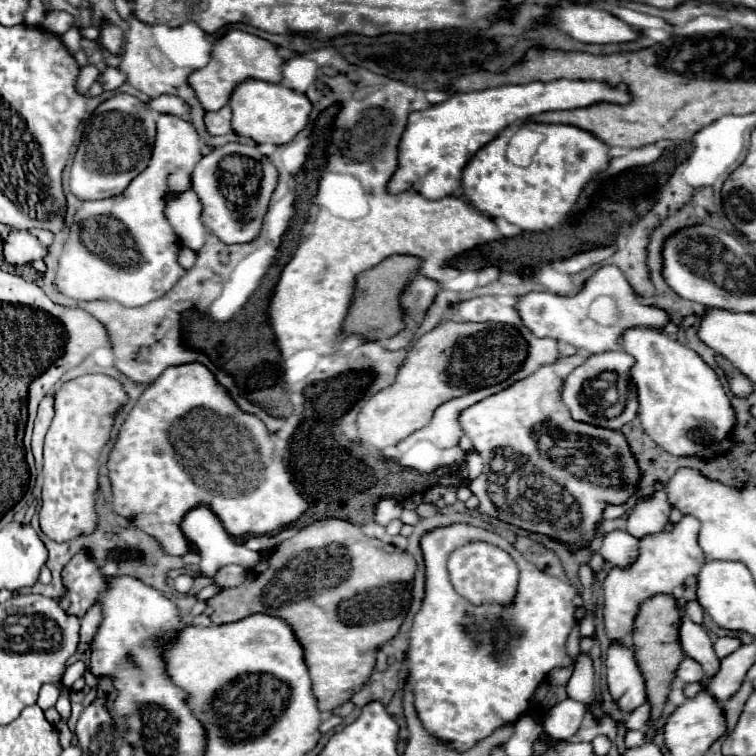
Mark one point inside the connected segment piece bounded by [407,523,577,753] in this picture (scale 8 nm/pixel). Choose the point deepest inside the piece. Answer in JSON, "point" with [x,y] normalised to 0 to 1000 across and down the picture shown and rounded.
{"point":[612,917]}

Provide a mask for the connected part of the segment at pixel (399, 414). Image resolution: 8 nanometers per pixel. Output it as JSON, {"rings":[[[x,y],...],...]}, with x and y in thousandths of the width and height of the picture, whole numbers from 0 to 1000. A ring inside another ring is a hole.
{"rings":[[[589,425],[562,440],[541,464],[525,504],[499,520],[472,552],[480,589],[509,594],[538,581],[573,554],[573,541],[594,528],[671,504],[697,475],[697,451],[684,433],[668,427]]]}

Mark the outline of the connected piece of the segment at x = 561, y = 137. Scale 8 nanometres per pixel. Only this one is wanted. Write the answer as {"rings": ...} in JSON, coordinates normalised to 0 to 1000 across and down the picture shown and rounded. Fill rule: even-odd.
{"rings":[[[679,163],[657,184],[642,192],[612,224],[612,258],[634,279],[657,290],[665,287],[692,306],[726,306],[742,298],[755,274],[769,261],[784,231],[798,229],[808,218],[806,192],[784,176],[761,165],[726,165],[726,163]],[[689,171],[721,176],[721,187],[705,205],[697,221],[684,221],[668,208],[673,184]]]}

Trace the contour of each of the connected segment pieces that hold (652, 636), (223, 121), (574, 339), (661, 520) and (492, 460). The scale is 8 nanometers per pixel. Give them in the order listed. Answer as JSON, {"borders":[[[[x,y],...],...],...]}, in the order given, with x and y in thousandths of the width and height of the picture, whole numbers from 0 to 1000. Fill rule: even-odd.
{"borders":[[[[866,787],[866,790],[858,790],[848,800],[848,808],[845,808],[845,816],[840,824],[837,856],[840,856],[840,869],[845,872],[851,896],[853,896],[856,927],[861,930],[861,962],[856,967],[856,975],[864,975],[864,970],[866,970],[866,959],[874,951],[874,938],[882,930],[882,919],[893,901],[896,882],[906,869],[906,864],[901,864],[901,851],[896,848],[896,827],[901,827],[901,813],[903,813],[903,806],[898,803],[893,790]]],[[[303,139],[292,142],[290,147],[279,147],[271,152],[271,165],[279,179],[298,179],[306,176],[306,144]]],[[[795,353],[779,372],[774,382],[763,390],[734,390],[734,388],[700,388],[689,393],[684,403],[694,430],[710,446],[731,446],[742,454],[755,454],[776,467],[795,464],[821,464],[821,440],[827,435],[877,435],[888,419],[882,411],[848,401],[848,393],[840,388],[837,377],[816,353]]],[[[869,644],[861,660],[851,660],[840,668],[837,679],[829,684],[829,702],[848,713],[864,705],[872,705],[885,692],[885,663],[882,652]]],[[[767,468],[742,472],[731,483],[716,485],[702,499],[684,504],[673,515],[639,528],[610,546],[610,565],[642,612],[639,626],[620,642],[634,660],[631,673],[639,681],[694,702],[724,708],[726,713],[745,718],[753,729],[771,726],[790,710],[803,668],[824,668],[840,655],[837,636],[824,634],[821,647],[790,647],[790,642],[763,634],[747,618],[737,618],[731,610],[721,607],[713,594],[708,565],[713,560],[734,560],[737,567],[750,573],[806,581],[811,594],[829,594],[829,607],[840,607],[821,570],[774,562],[774,557],[758,557],[758,552],[753,552],[753,541],[747,541],[747,533],[742,530],[742,509],[747,507],[747,499],[774,476],[775,472]]]]}

